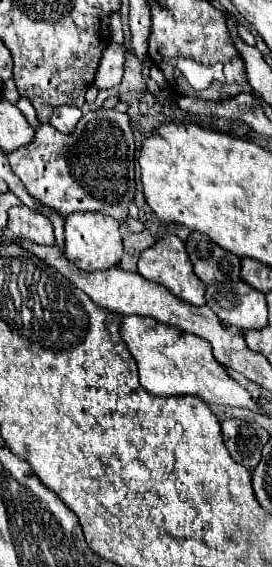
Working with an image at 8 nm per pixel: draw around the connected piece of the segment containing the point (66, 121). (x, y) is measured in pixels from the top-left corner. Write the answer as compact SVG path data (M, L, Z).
M60 106L60 108L52 110L50 124L56 130L60 130L62 134L70 134L70 132L74 132L80 118L82 118L80 108L76 108L76 106Z

